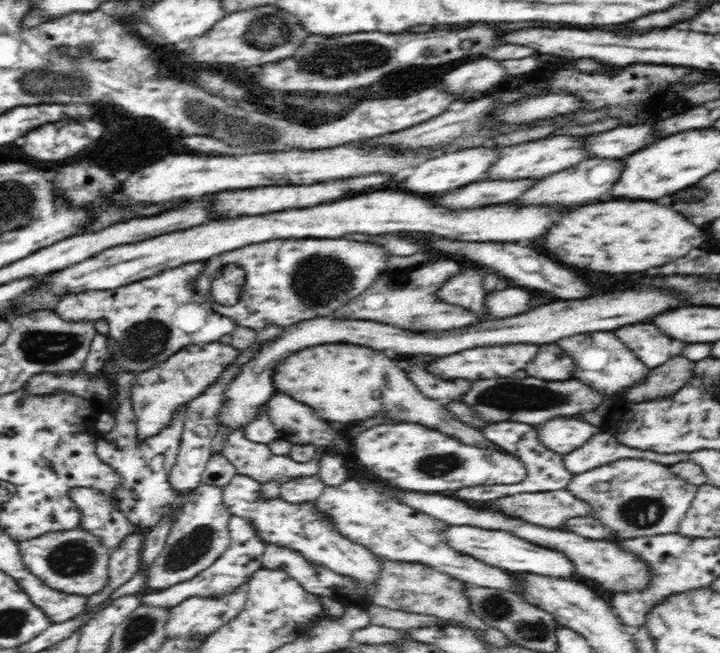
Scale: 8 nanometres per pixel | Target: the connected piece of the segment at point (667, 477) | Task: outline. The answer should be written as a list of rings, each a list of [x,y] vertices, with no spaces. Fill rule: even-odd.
[[[616,460],[600,468],[575,474],[567,489],[576,498],[592,504],[591,516],[598,518],[616,540],[678,532],[678,524],[694,500],[696,486],[676,478],[668,466],[648,460]]]

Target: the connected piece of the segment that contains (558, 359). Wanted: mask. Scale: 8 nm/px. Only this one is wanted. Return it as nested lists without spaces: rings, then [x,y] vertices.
[[[548,344],[540,348],[540,352],[526,368],[528,368],[528,376],[532,378],[556,382],[556,380],[568,380],[576,366],[571,356],[566,356],[558,346]]]

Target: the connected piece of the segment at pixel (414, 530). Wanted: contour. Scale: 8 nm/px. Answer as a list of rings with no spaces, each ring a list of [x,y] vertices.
[[[350,476],[340,486],[325,486],[320,497],[315,500],[315,507],[323,516],[329,518],[331,525],[352,542],[361,544],[379,558],[400,562],[414,562],[426,564],[443,572],[452,578],[468,582],[484,588],[504,588],[510,592],[521,594],[521,590],[514,590],[514,576],[500,568],[492,568],[472,556],[464,556],[454,552],[446,546],[444,536],[440,530],[446,528],[444,522],[432,520],[424,516],[424,512],[416,512],[408,506],[398,504],[392,500],[380,484],[360,484]]]

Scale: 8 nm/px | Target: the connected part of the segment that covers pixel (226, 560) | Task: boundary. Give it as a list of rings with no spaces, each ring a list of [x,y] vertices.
[[[232,515],[229,520],[229,533],[231,536],[231,545],[214,564],[211,564],[197,574],[192,580],[175,584],[166,590],[145,594],[141,598],[143,604],[153,606],[154,608],[174,608],[180,602],[192,598],[192,596],[201,596],[202,598],[220,598],[224,594],[234,592],[240,584],[244,584],[254,572],[263,568],[261,563],[262,554],[266,543],[261,539],[257,529],[247,518]]]

